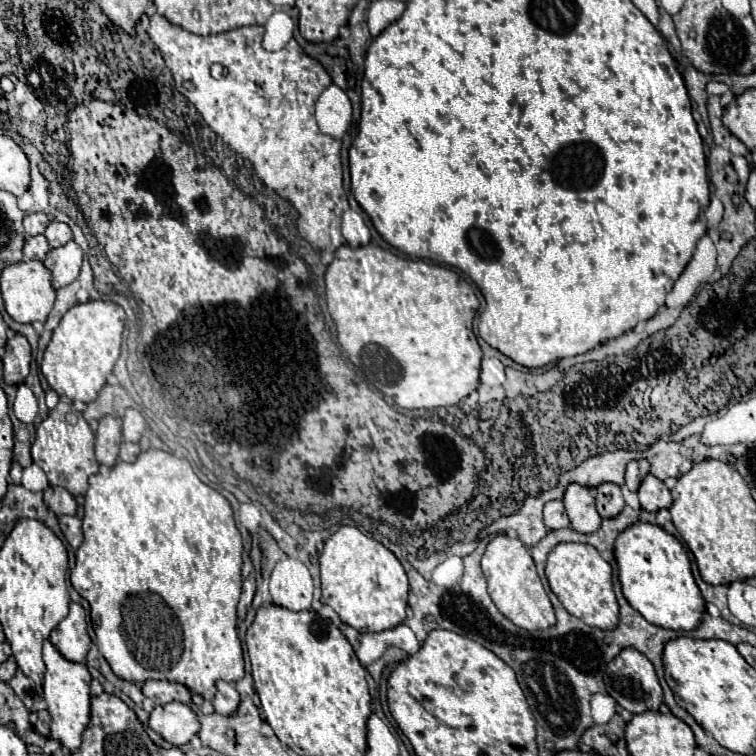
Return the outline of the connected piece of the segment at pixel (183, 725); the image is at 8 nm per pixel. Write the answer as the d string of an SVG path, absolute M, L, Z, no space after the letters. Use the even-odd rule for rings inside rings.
M181 702L155 706L149 714L149 726L173 746L187 744L201 728L193 708Z

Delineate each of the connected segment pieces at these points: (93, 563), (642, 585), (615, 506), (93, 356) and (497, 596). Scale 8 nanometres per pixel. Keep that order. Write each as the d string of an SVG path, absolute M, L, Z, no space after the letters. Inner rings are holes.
M151 448L141 452L135 464L117 462L111 470L103 468L91 476L83 536L71 584L89 602L97 648L117 678L137 686L147 680L181 682L205 700L213 700L217 680L243 678L235 616L241 596L241 534L227 498L203 484L185 458Z
M637 522L623 530L615 542L619 580L627 602L651 624L669 630L695 630L705 614L705 600L691 574L691 560L683 544L655 524Z
M601 484L601 488L597 488L595 504L601 518L617 518L625 508L621 488L617 484Z
M85 302L67 310L53 332L41 364L41 372L49 388L55 390L59 396L69 398L71 402L93 402L99 390L105 386L105 380L113 372L113 366L119 358L125 326L123 322L125 310L113 302Z
M499 534L495 540L489 542L489 546L483 554L483 560L481 560L481 568L487 578L489 596L491 596L493 604L515 626L519 626L521 630L527 630L527 632L547 630L547 628L555 626L553 606L549 602L549 596L539 580L539 576L537 576L533 558L521 540Z

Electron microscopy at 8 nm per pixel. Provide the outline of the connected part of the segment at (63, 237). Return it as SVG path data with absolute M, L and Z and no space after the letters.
M53 220L45 230L45 238L47 238L51 248L59 248L59 246L65 246L73 238L73 234L71 234L71 228L67 224Z

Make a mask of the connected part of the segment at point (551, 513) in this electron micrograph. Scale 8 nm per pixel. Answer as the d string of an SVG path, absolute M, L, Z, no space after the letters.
M559 500L547 502L547 504L545 504L545 510L543 510L543 520L545 520L545 526L547 526L549 530L567 528L567 526L569 526L569 518L565 516L563 502L559 502Z

